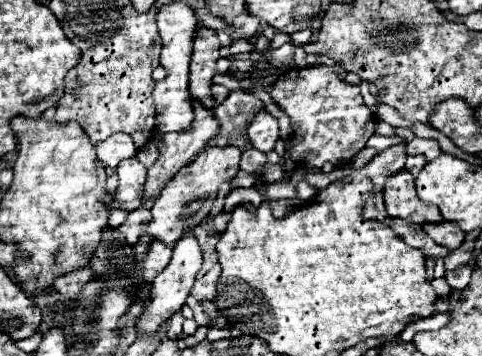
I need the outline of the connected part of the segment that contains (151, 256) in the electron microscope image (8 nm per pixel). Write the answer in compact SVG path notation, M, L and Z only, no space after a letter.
M150 243L150 251L146 253L144 259L144 279L146 283L152 283L154 277L170 263L172 249L166 247L166 243Z

